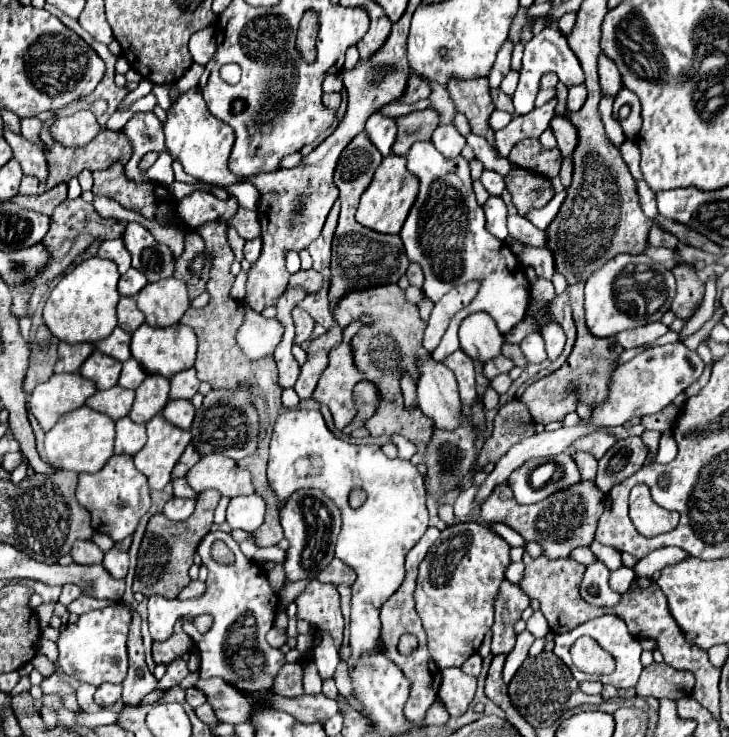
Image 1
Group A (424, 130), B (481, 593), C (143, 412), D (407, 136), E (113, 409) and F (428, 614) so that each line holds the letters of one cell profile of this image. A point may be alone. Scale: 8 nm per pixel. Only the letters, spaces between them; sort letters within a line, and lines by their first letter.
A D
B F
C
E

